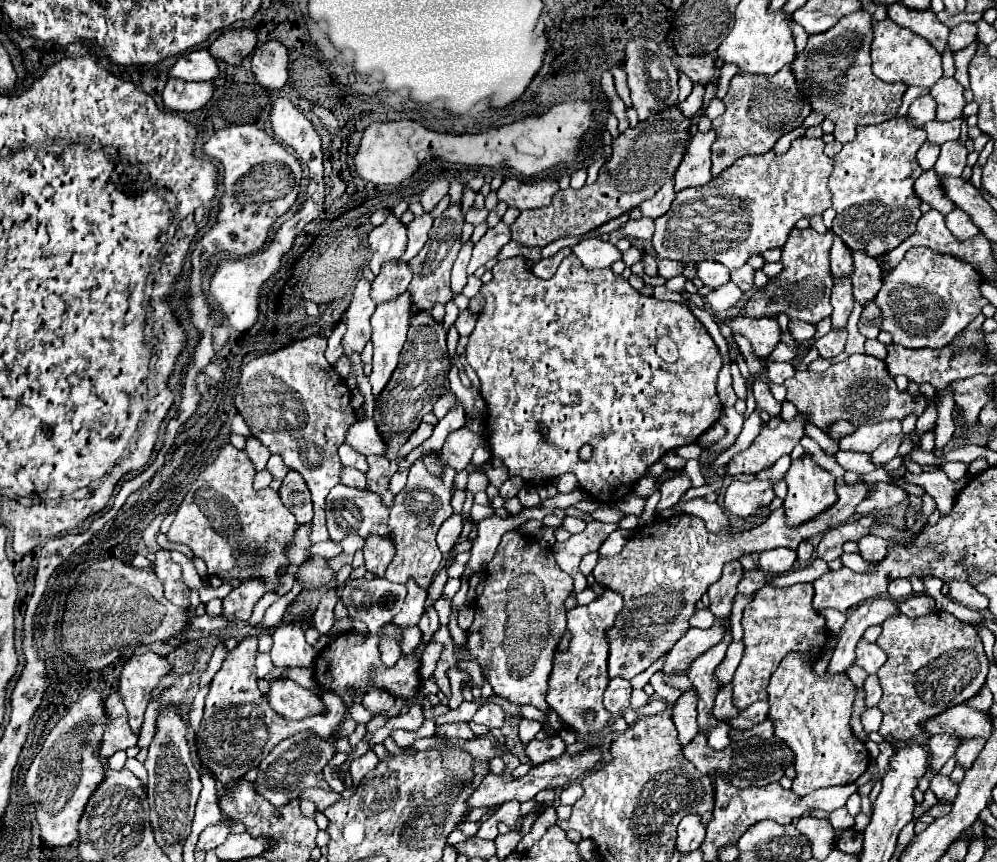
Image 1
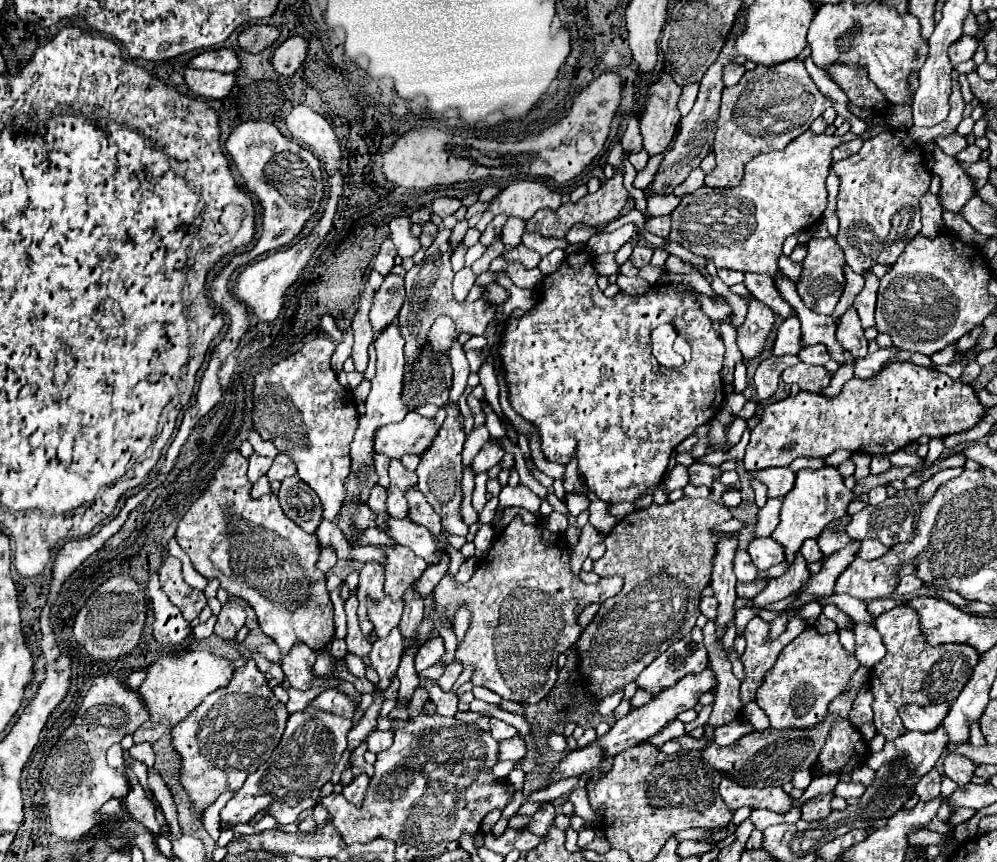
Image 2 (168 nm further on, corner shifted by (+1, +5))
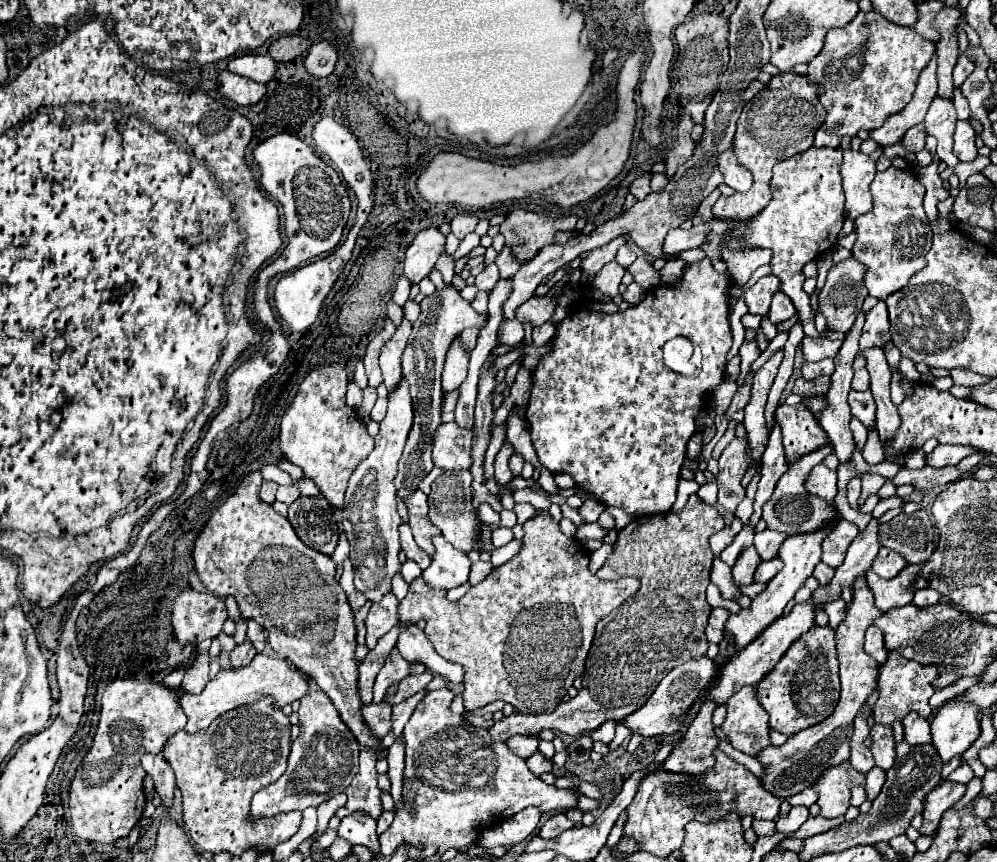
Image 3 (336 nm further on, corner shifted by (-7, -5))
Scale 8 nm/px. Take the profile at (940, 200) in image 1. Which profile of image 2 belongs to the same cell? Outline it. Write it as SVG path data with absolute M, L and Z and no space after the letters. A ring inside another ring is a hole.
M935 148L933 152L935 164L931 174L937 174L941 178L941 190L939 190L939 200L941 206L949 212L959 212L963 204L975 196L973 184L959 166L959 162L951 156L947 156L941 148Z

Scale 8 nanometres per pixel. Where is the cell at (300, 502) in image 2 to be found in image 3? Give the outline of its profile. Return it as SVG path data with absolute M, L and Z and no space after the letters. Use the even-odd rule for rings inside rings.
M323 496L299 498L289 506L287 520L301 542L321 554L333 556L333 550L339 542L339 528L333 518L333 508Z

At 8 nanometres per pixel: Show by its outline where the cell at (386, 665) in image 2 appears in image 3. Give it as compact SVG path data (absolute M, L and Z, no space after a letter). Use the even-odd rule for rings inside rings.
M369 748L361 750L359 756L359 774L355 776L355 780L345 788L347 794L347 804L343 808L339 808L335 814L339 818L349 816L357 810L369 814L371 818L379 818L383 814L381 808L381 792L377 788L377 772L375 772L375 752Z

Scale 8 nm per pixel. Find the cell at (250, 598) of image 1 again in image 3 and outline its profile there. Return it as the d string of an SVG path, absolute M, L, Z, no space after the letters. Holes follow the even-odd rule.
M247 640L245 644L239 644L233 652L231 652L231 664L233 668L245 668L253 658L255 658L255 648L251 646L251 642Z

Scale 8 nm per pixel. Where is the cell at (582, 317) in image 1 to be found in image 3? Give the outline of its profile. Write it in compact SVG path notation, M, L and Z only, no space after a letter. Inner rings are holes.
M703 258L699 262L693 264L685 264L683 268L683 276L679 280L679 284L675 286L655 286L649 290L649 294L633 308L629 308L627 312L617 312L617 314L603 314L603 312L591 312L591 310L579 310L569 314L555 332L553 338L553 352L549 352L547 356L541 358L537 370L533 372L533 385L531 388L529 402L527 404L527 422L529 430L531 430L531 442L535 446L537 458L539 462L553 474L559 472L567 472L575 478L577 486L585 488L587 492L591 492L597 500L603 500L607 506L617 506L623 508L627 514L635 516L637 512L645 512L645 514L655 514L655 512L667 512L671 510L673 502L675 502L675 494L677 494L677 482L679 482L679 470L683 466L685 460L685 448L689 438L695 432L695 418L701 412L703 404L705 404L705 394L709 388L715 388L721 384L723 380L723 364L725 364L725 356L731 348L731 326L729 326L729 288L733 286L733 276L729 272L719 274L715 272L715 268L711 266L709 258ZM675 336L685 336L691 346L693 346L693 354L691 354L691 362L695 364L695 372L691 376L683 376L677 374L673 370L669 370L663 364L663 344L669 338Z

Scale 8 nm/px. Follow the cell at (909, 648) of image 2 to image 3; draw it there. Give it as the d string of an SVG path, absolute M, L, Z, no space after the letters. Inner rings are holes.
M889 652L887 662L881 666L881 672L879 672L881 694L873 708L873 720L879 724L893 724L893 720L905 718L909 712L917 712L921 718L929 718L929 714L931 714L929 698L935 692L931 682L939 674L941 674L941 670L937 666L923 666L913 660L905 660L897 652Z

